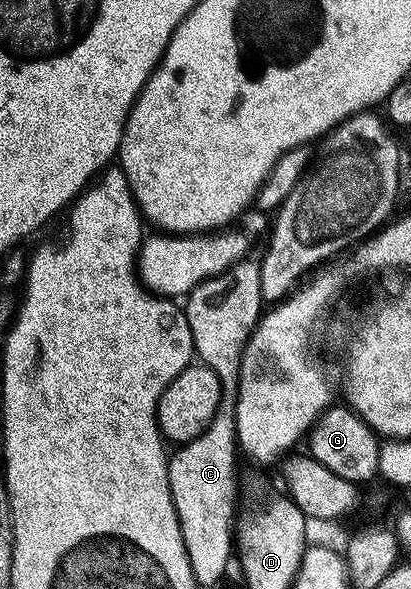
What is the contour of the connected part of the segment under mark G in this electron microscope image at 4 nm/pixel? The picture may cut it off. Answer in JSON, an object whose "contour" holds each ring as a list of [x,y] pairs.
{"contour":[[[329,406],[309,430],[308,441],[308,456],[323,463],[323,467],[339,475],[339,479],[364,483],[378,476],[379,447],[381,446],[378,434],[374,433],[373,428],[348,406]]]}

